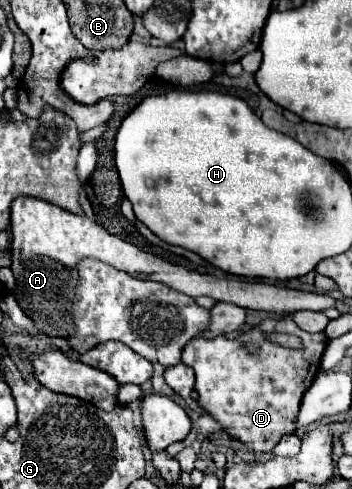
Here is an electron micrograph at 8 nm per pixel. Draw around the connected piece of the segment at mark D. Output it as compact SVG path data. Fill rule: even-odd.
M290 317L282 319L264 319L254 327L254 353L246 351L242 339L204 339L194 337L186 343L182 351L182 363L190 365L196 373L196 393L198 405L214 417L214 421L234 439L242 441L252 451L270 453L270 449L280 441L282 435L294 433L294 417L298 413L298 405L302 401L304 391L312 385L314 375L320 369L320 357L328 345L328 337L324 333L306 333L302 331ZM264 333L292 333L302 335L304 341L302 351L292 351L280 347L276 343L266 341ZM316 353L316 363L314 363Z

